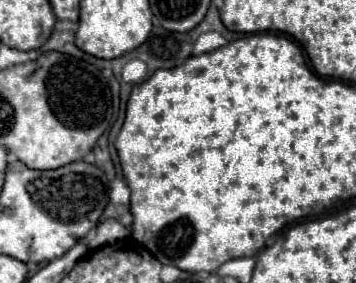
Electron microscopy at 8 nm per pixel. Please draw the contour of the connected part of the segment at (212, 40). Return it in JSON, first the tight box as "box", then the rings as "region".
{"box":[193,32,227,54],"region":[[[205,32],[205,34],[201,34],[201,36],[195,40],[195,44],[193,44],[193,54],[205,54],[205,52],[211,52],[211,50],[221,48],[221,46],[225,46],[225,44],[227,44],[227,40],[225,40],[221,34],[217,34],[217,32]]]}

